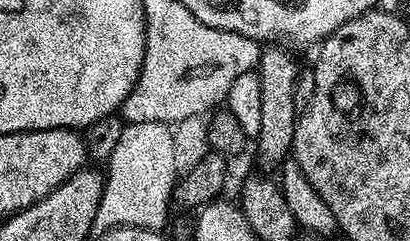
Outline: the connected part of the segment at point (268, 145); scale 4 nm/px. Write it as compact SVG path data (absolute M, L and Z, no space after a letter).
M269 45L260 55L258 67L262 88L262 128L254 138L254 150L256 148L260 153L262 165L276 166L275 168L283 167L284 163L289 161L298 117L294 96L298 65L296 66L295 60L287 53L291 54L279 45Z

